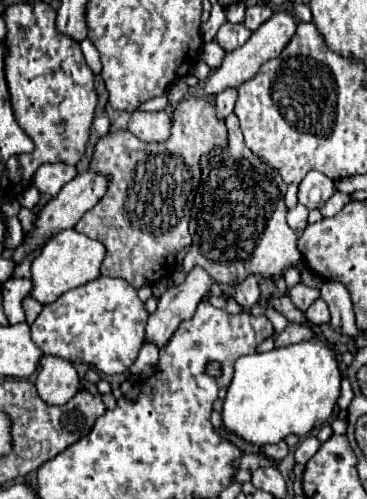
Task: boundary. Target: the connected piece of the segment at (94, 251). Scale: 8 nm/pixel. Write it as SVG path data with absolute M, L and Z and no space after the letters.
M74 229L60 231L58 235L54 235L44 245L40 257L36 257L34 263L32 263L32 279L34 279L32 297L36 301L40 301L42 305L50 305L60 295L64 295L66 291L74 289L74 287L80 287L88 281L98 279L104 255L106 255L106 249L100 241L84 237L82 233L76 233Z

